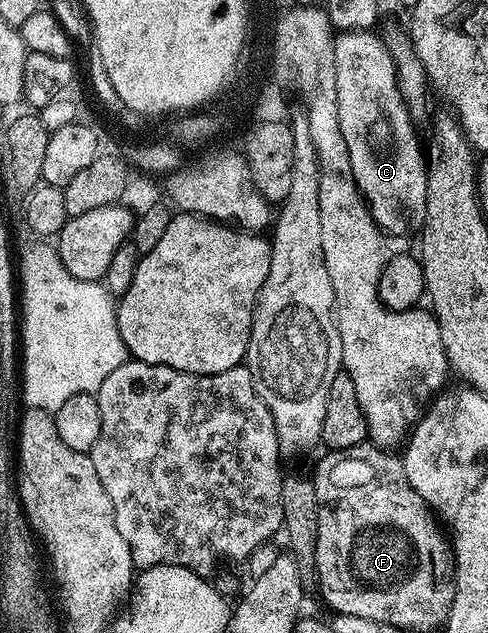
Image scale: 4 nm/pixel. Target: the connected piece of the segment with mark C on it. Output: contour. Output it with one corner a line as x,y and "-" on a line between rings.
372,31
343,32
333,40
332,47
332,72
336,74
336,100
338,101
338,125
342,129
342,141
346,141
346,149
350,157
352,166
352,176
356,178
356,186
359,187
364,202
371,207
370,214
380,225
381,231
392,235
404,235
411,227
419,228
424,222
424,202
426,201
426,185
428,184
428,160
425,148
422,146
422,135
416,132
416,127
412,124
413,112
409,111
407,101
400,91
400,81
396,72
396,65
392,60
392,52
389,50
387,42
374,35

